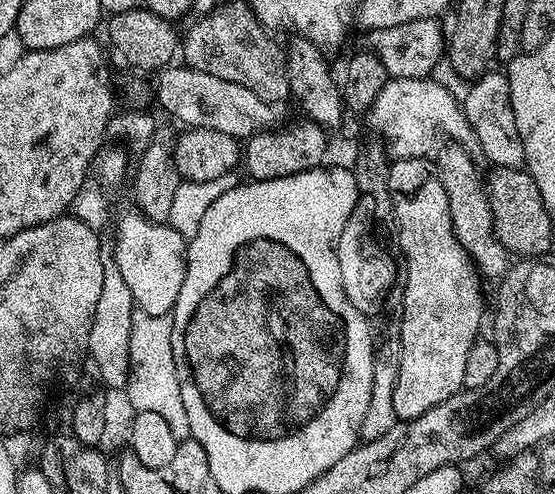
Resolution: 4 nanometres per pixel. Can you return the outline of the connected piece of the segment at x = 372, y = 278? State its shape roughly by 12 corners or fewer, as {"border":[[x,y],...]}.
{"border":[[359,194],[337,243],[344,293],[366,318],[384,309],[398,263]]}

